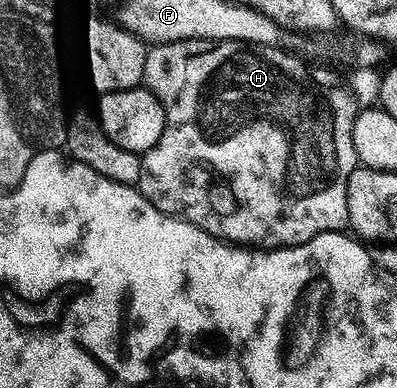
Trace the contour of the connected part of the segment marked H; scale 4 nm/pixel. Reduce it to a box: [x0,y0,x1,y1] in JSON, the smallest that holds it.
[138,41,358,249]

